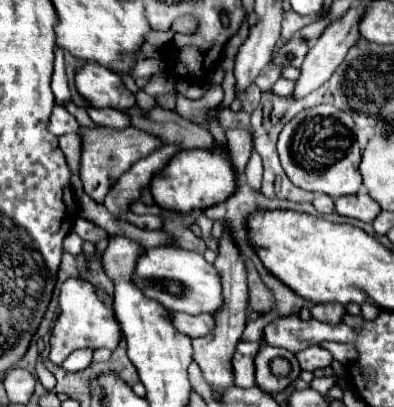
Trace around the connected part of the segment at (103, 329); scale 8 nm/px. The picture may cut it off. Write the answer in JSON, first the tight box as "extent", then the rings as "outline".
{"extent":[50,279,122,365],"outline":[[[68,279],[60,291],[60,309],[62,309],[62,313],[56,319],[56,325],[50,335],[50,359],[56,365],[60,365],[76,349],[106,347],[106,349],[114,351],[118,347],[118,343],[122,339],[120,323],[116,321],[114,309],[100,301],[92,283],[88,283],[84,279]]]}

